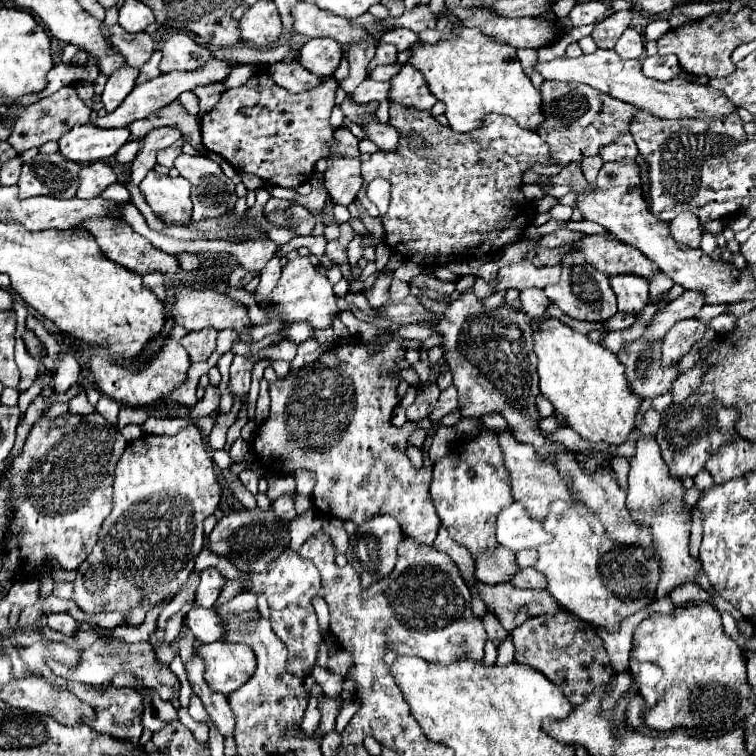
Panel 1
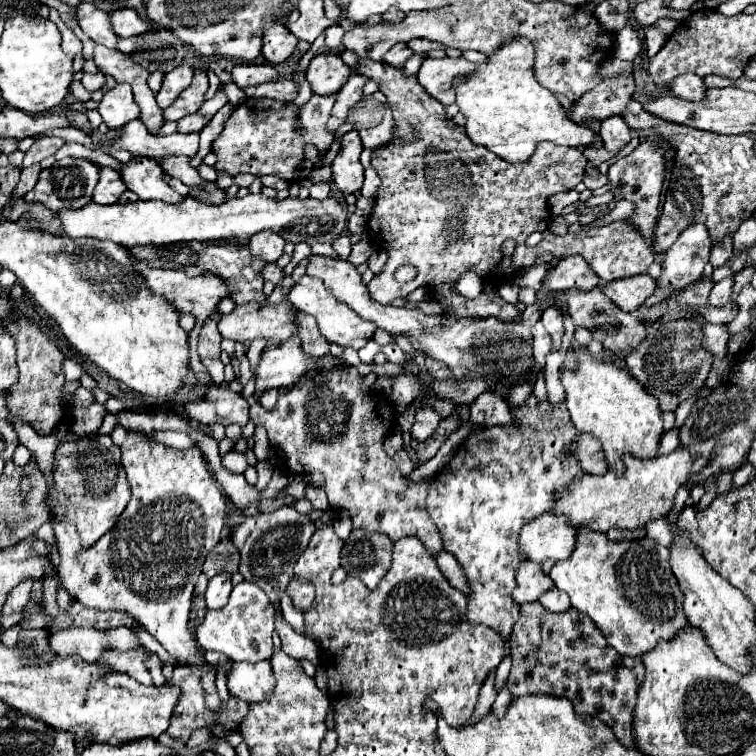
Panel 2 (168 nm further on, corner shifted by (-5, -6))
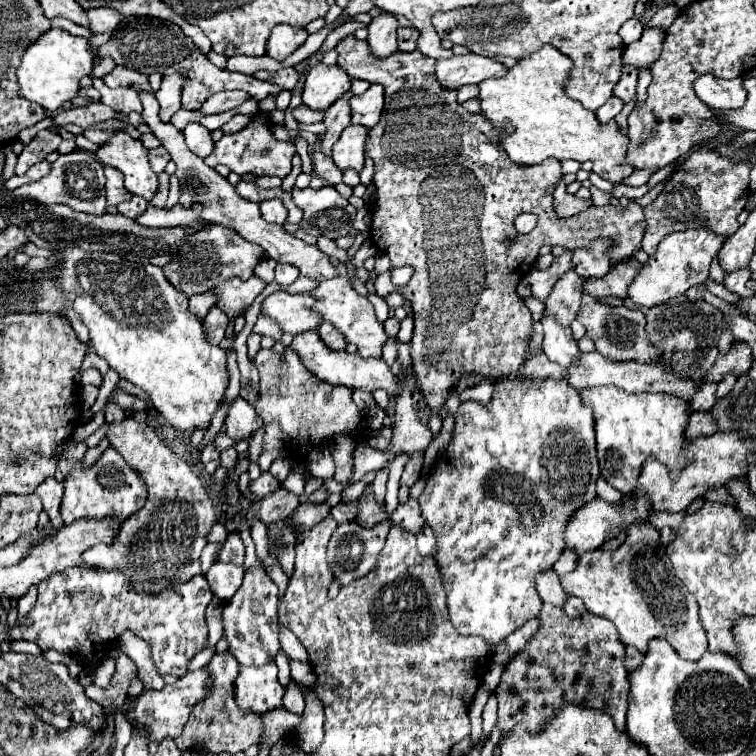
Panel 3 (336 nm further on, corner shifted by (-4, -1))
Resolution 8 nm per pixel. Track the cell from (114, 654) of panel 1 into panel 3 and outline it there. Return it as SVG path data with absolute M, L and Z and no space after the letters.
M215 654L209 664L205 666L207 674L209 674L209 688L207 688L207 696L197 702L191 710L191 716L187 720L187 726L183 728L183 734L179 736L177 746L181 750L205 750L205 752L213 752L213 754L221 754L221 752L243 752L247 750L251 744L257 744L257 738L261 736L261 716L243 710L237 704L237 698L233 694L233 682L237 678L237 670L239 670L239 662L233 658L233 654Z

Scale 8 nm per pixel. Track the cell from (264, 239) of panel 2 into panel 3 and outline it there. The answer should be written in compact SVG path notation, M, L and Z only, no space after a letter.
M265 200L259 204L261 206L261 216L269 224L283 224L287 220L287 208L283 206L281 200Z

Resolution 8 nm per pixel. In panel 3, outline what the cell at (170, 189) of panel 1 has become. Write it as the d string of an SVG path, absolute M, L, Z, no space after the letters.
M119 132L97 150L97 158L125 176L125 188L131 194L143 196L145 200L157 194L157 174L151 170L147 148L141 140Z

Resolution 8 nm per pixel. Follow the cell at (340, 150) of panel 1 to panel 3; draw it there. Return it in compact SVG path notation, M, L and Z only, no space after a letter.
M347 126L341 134L341 138L333 146L333 162L339 170L355 170L361 172L365 166L365 138L367 130L365 126Z

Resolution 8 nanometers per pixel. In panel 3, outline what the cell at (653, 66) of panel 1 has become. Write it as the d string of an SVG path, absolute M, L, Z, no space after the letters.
M703 74L693 84L693 90L701 102L705 102L713 110L725 110L725 108L737 108L745 102L745 90L741 86L741 78L735 80L723 80L715 78L711 74Z

